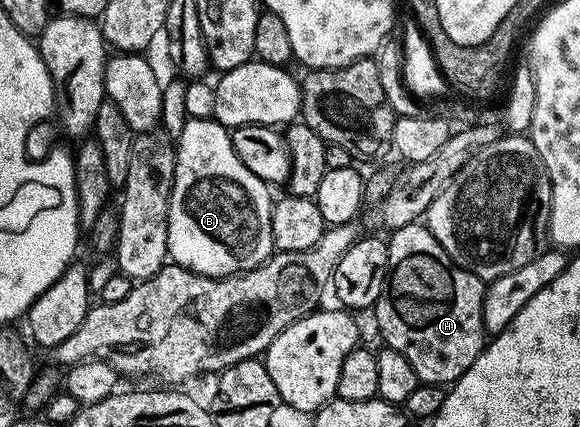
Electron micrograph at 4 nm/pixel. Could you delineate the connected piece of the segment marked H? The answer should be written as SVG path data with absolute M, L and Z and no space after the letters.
M423 223L407 224L395 229L387 237L387 242L388 279L384 281L382 294L374 305L376 328L384 339L383 343L398 350L398 354L402 354L408 359L410 366L414 366L414 374L418 374L421 384L451 386L458 378L462 378L462 374L466 374L466 370L470 370L486 343L485 281L457 266L450 254L442 250L438 238L434 238L434 234L430 234Z

